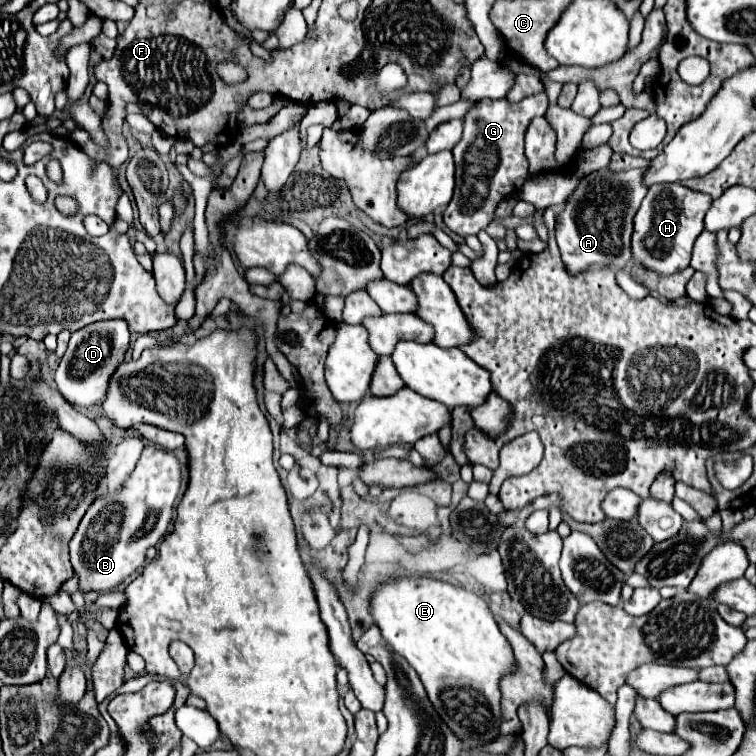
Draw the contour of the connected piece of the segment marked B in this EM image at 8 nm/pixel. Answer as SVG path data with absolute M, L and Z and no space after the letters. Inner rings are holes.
M151 443L145 445L141 459L127 485L107 501L95 501L69 541L71 565L79 575L79 587L87 591L111 591L145 563L145 551L159 543L173 517L173 505L179 495L179 461L173 453Z

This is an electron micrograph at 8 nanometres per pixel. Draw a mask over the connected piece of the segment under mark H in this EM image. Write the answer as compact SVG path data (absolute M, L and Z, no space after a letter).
M681 183L653 185L647 191L637 215L633 231L633 259L651 271L661 275L677 273L689 267L693 243L703 231L703 217L711 207L713 199L707 193L691 191Z

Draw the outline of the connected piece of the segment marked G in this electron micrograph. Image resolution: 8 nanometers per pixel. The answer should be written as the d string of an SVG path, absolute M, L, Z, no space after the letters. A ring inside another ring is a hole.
M545 91L525 97L523 101L519 101L519 105L511 105L507 99L497 99L497 101L483 99L483 101L477 101L475 107L463 117L463 139L453 149L455 193L443 213L443 221L453 233L457 233L461 237L477 235L481 229L485 229L493 221L493 211L495 211L497 203L501 199L505 199L507 195L517 193L523 187L523 183L527 181L527 157L525 157L525 145L523 145L525 131L533 117L545 115L547 105L549 105L549 101L547 101Z

